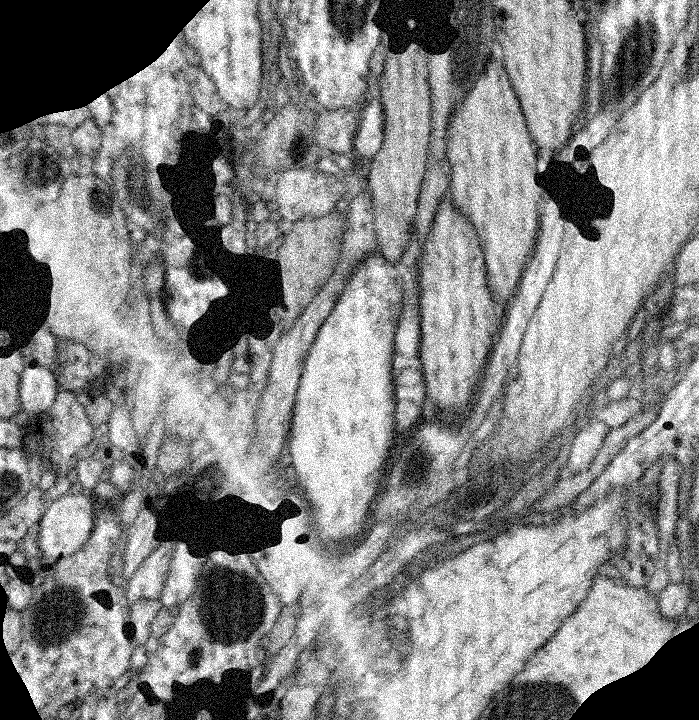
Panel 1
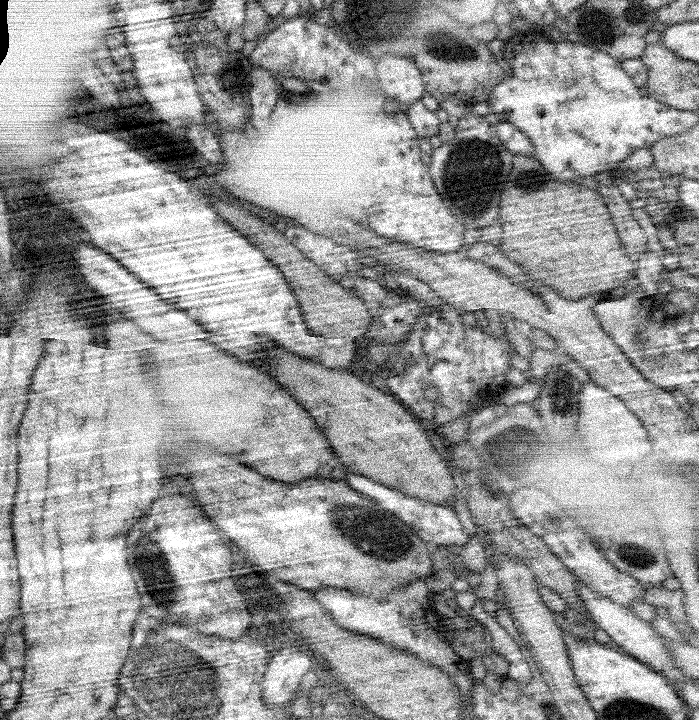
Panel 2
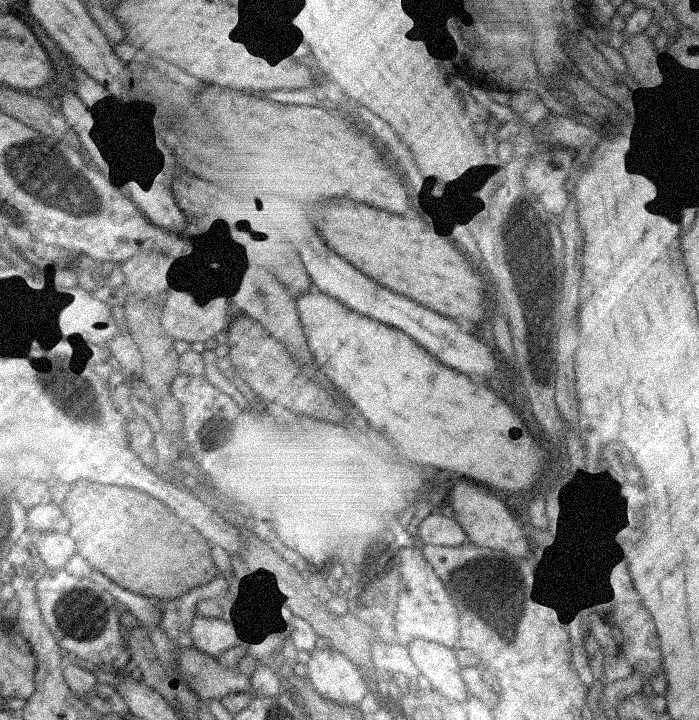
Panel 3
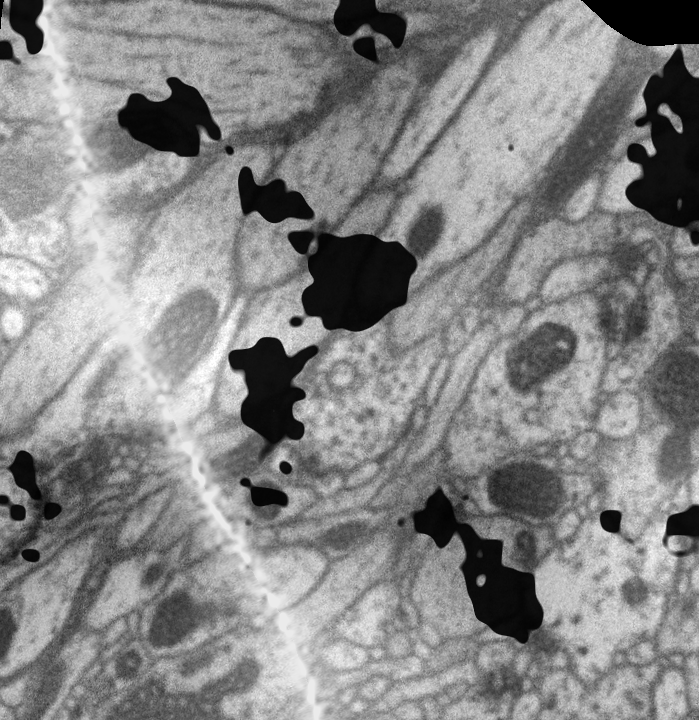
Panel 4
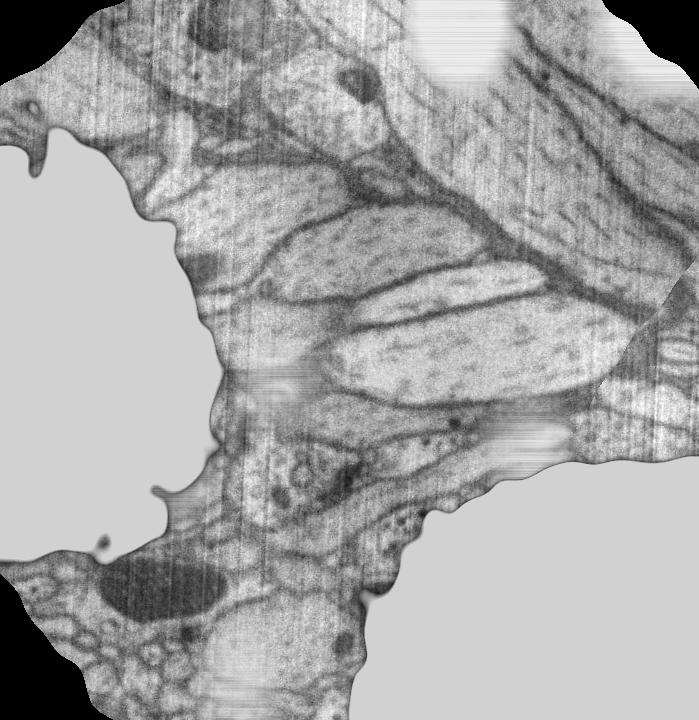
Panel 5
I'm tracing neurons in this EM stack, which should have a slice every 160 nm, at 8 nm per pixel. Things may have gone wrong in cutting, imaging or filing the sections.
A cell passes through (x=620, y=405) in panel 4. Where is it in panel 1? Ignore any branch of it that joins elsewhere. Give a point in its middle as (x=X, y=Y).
(x=65, y=528)

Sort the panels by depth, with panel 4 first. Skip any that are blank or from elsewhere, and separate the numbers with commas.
4, 2, 5, 3, 1

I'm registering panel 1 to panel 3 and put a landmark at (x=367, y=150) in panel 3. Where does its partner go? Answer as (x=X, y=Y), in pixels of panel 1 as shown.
(x=535, y=262)

